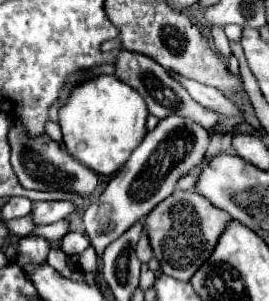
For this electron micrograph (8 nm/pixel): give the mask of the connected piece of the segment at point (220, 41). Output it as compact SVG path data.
M213 28L213 46L215 46L215 50L221 54L223 60L229 60L229 58L233 56L231 44L229 44L225 32L221 32L221 30L217 30L217 28Z

